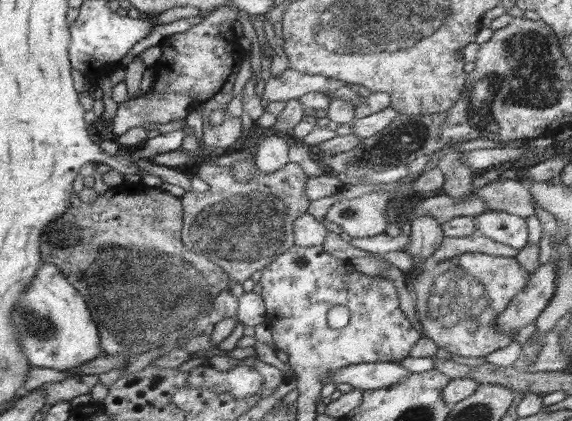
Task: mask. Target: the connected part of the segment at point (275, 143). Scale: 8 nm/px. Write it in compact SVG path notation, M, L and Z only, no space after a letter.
M272 129L263 130L253 153L256 168L260 173L274 173L289 163L288 150L292 140L292 136L278 135Z

